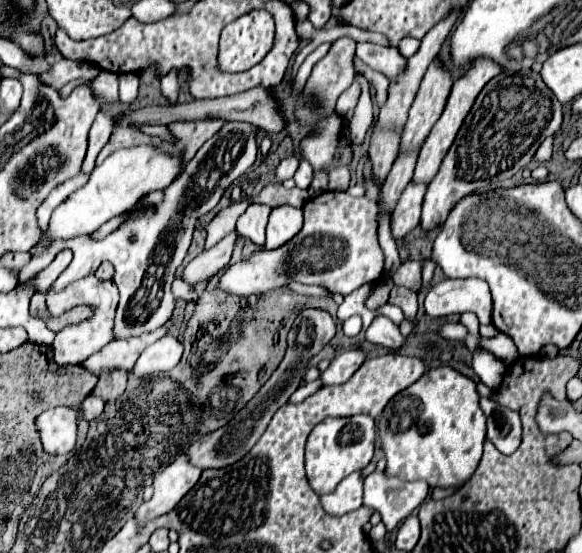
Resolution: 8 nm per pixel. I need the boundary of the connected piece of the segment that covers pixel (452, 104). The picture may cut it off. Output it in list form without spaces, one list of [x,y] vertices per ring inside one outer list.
[[[481,57],[481,61],[473,61],[473,65],[469,65],[469,69],[465,69],[465,73],[455,79],[443,115],[441,115],[439,121],[433,125],[429,137],[427,137],[427,139],[423,141],[423,145],[421,145],[421,153],[419,153],[419,159],[417,159],[417,167],[415,167],[413,181],[431,183],[431,179],[437,175],[437,169],[439,169],[439,165],[441,165],[445,153],[449,151],[449,147],[451,147],[451,143],[453,143],[453,139],[455,139],[459,127],[463,125],[463,119],[465,119],[467,113],[471,111],[473,101],[477,99],[479,91],[481,91],[495,75],[499,75],[499,73],[503,73],[503,69],[501,69],[499,65],[495,65],[495,61],[489,61],[489,59]]]

